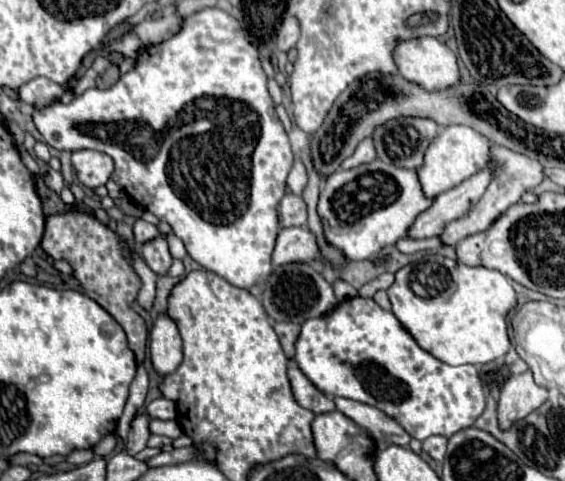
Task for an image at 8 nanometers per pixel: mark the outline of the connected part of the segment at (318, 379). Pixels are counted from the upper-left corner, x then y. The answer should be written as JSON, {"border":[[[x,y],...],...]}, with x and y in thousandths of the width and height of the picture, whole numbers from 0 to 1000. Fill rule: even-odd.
{"border":[[[619,620],[602,628],[588,649],[566,661],[549,661],[535,674],[524,707],[524,757],[545,790],[577,823],[605,823],[655,844],[669,844],[683,865],[697,869],[729,911],[754,915],[758,906],[796,911],[825,894],[857,852],[857,802],[839,761],[793,761],[740,719],[729,694],[690,649],[673,640],[658,620]]]}

